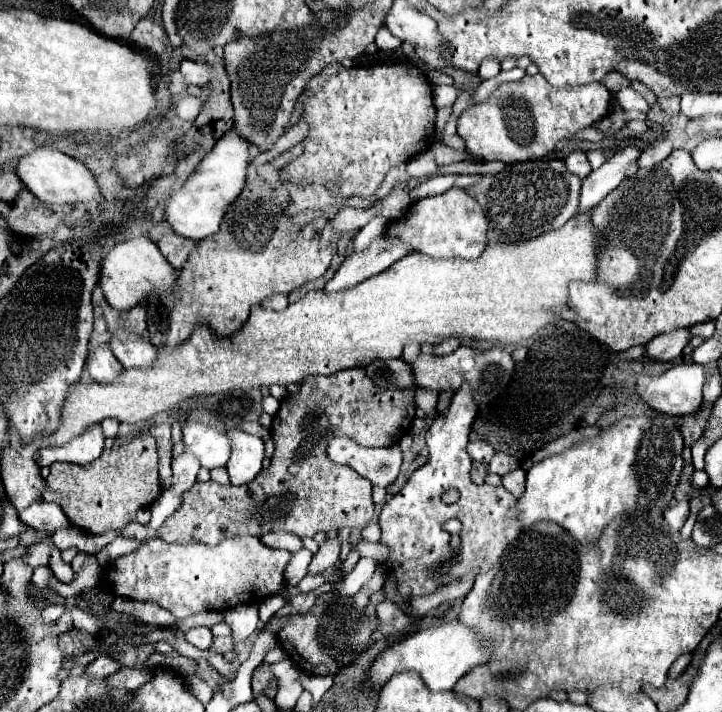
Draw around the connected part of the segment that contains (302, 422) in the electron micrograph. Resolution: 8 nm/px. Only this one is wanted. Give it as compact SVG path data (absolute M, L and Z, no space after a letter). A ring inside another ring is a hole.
M345 369L333 375L315 375L299 383L297 391L283 399L271 425L271 439L275 453L269 469L259 473L253 483L235 487L219 485L213 481L195 483L191 491L183 495L181 507L161 527L159 537L167 543L205 543L215 545L223 537L255 535L261 537L269 531L289 531L297 537L313 537L317 531L329 533L331 529L343 527L365 527L373 517L371 481L359 477L351 467L335 465L327 457L327 445L333 437L349 437L363 447L387 447L397 445L401 437L411 431L415 419L415 389L379 389L367 375L365 369Z

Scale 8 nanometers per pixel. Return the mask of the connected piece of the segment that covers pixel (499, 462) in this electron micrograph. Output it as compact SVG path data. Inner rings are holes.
M495 453L491 463L489 463L489 473L497 473L497 475L503 477L505 473L509 473L509 471L513 471L517 467L519 467L519 461L513 455L509 455L509 453Z

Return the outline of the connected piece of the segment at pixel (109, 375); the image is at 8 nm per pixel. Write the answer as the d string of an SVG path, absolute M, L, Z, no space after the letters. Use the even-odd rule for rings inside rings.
M109 345L93 347L85 367L87 367L93 381L107 381L107 383L113 381L119 375L119 371L123 369L123 365L119 365L115 355L111 353Z

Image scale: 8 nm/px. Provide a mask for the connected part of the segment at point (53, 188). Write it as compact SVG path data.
M37 147L31 153L19 157L15 163L15 171L21 183L45 203L87 203L99 199L99 187L89 169L73 157L57 151L55 147Z

